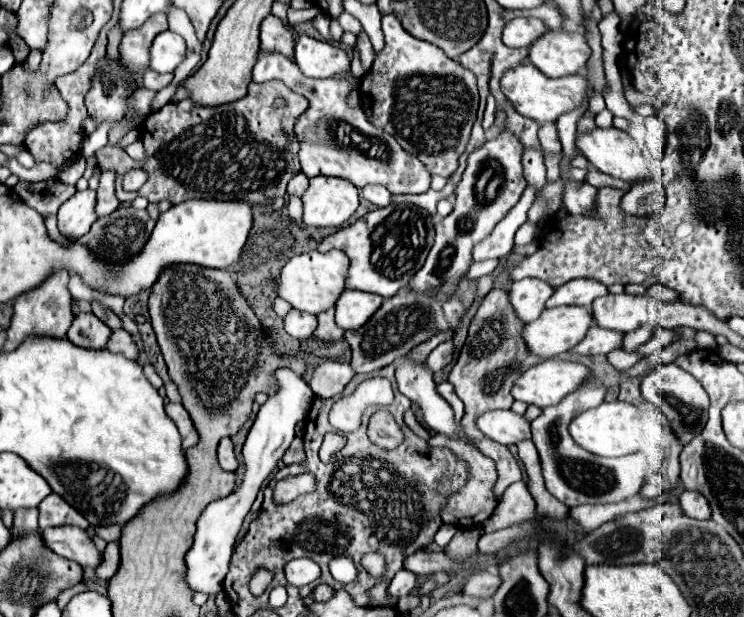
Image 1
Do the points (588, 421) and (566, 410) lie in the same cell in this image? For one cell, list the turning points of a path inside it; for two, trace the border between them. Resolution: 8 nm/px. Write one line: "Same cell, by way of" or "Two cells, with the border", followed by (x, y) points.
Two cells, with the border (606, 457), (594, 455), (580, 447), (572, 439), (569, 426), (580, 413), (598, 407), (608, 398)

